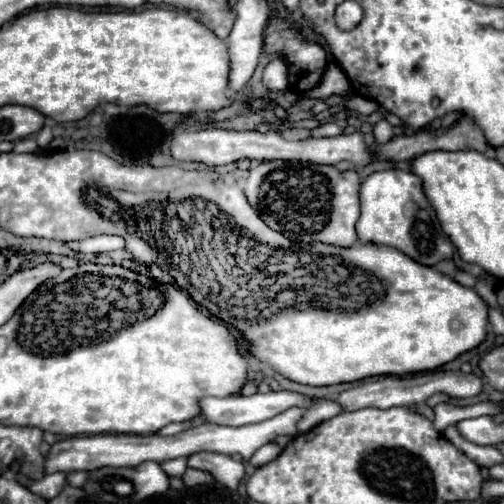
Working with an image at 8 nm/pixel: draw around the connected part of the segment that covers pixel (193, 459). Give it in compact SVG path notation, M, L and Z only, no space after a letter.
M198 451L186 457L186 465L210 473L218 483L226 485L228 489L236 489L244 475L244 465L240 461L234 461L230 455L222 453Z

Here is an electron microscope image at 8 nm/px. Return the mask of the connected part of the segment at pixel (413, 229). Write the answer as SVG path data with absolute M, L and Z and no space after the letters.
M386 169L370 173L360 185L360 217L356 233L360 243L378 243L396 247L420 265L434 267L442 259L454 257L454 245L444 235L438 221L432 219L430 203L422 191L422 181L410 171Z

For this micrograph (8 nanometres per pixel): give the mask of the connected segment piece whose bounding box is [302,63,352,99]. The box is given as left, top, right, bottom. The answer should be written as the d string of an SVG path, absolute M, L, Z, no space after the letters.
M330 63L326 67L326 73L322 75L322 81L318 81L318 85L314 89L306 91L302 97L328 99L330 95L348 95L348 93L352 93L350 81L346 79L344 71L336 63Z

